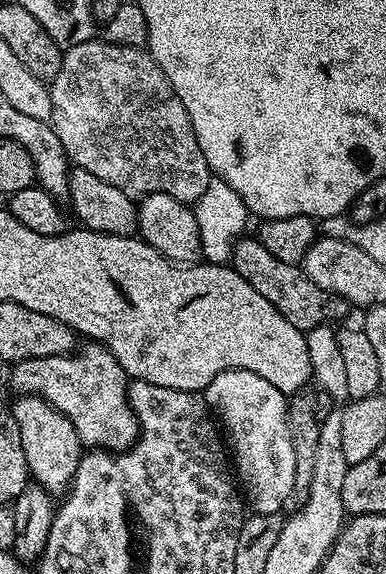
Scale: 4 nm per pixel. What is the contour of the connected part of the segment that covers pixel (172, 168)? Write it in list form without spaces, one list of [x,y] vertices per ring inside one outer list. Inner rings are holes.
[[[94,39],[64,50],[59,75],[55,75],[55,79],[49,85],[49,94],[53,104],[51,118],[53,130],[55,135],[59,135],[59,143],[63,143],[63,151],[69,156],[70,162],[76,168],[91,171],[91,175],[103,179],[103,183],[111,183],[111,187],[119,187],[119,191],[123,191],[123,195],[134,199],[140,199],[152,193],[166,193],[180,201],[194,203],[207,190],[208,183],[211,180],[211,170],[207,159],[203,159],[203,151],[195,139],[195,131],[191,119],[187,115],[187,107],[183,107],[183,103],[179,99],[179,95],[175,95],[167,75],[163,75],[163,71],[155,63],[155,59],[144,48],[135,45],[116,45],[104,39]]]

